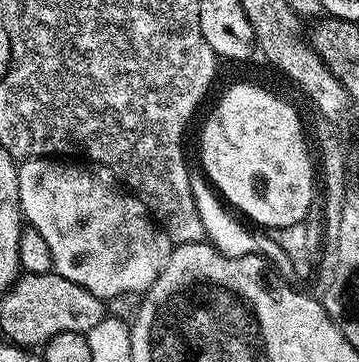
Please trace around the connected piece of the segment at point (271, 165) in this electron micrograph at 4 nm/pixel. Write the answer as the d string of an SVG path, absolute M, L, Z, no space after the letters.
M238 82L228 87L202 126L201 169L206 178L239 215L247 214L262 228L305 223L314 194L316 198L316 162L313 157L310 159L305 132L297 130L297 124L286 119L285 100L250 82Z

